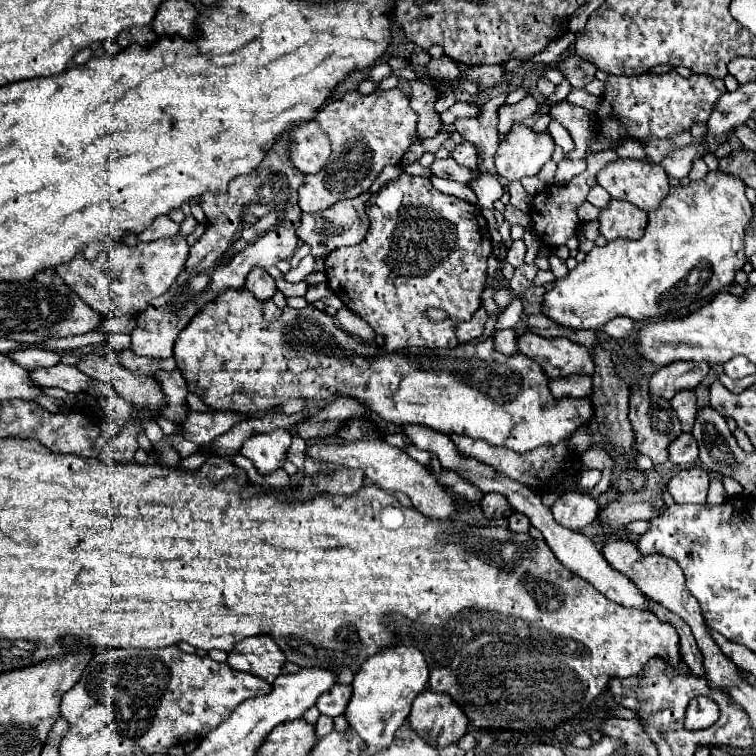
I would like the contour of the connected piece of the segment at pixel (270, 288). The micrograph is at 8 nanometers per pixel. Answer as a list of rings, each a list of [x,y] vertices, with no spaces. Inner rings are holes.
[[[253,269],[253,273],[249,273],[245,289],[249,289],[259,301],[269,301],[277,293],[275,279],[265,269]]]

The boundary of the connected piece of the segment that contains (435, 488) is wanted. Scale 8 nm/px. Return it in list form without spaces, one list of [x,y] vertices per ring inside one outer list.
[[[309,439],[307,453],[317,461],[329,461],[337,463],[341,467],[361,469],[377,487],[383,491],[401,491],[413,499],[413,505],[419,513],[423,513],[429,519],[445,519],[455,511],[453,499],[437,485],[435,477],[415,459],[411,459],[407,453],[403,453],[397,447],[387,445],[383,439],[369,439],[369,441],[349,441],[349,443],[325,443],[325,439],[317,439],[317,453],[311,453],[315,447],[315,439]]]

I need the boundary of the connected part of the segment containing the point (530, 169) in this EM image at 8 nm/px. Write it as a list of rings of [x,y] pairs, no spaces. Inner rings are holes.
[[[515,123],[511,133],[507,135],[505,143],[499,145],[497,153],[495,153],[495,167],[497,173],[501,177],[505,177],[507,181],[521,181],[523,177],[529,175],[537,175],[541,171],[541,167],[551,159],[553,155],[553,139],[549,133],[533,133],[529,127]]]

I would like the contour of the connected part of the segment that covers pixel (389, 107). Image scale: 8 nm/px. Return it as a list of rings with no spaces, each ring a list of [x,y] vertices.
[[[401,89],[375,91],[369,95],[349,91],[331,101],[331,105],[321,107],[315,119],[325,127],[333,153],[325,169],[315,175],[305,175],[305,183],[299,189],[299,207],[307,213],[317,213],[341,199],[355,199],[365,193],[381,169],[397,165],[413,143],[411,133],[415,129],[415,117],[417,115],[409,107],[409,97]]]

